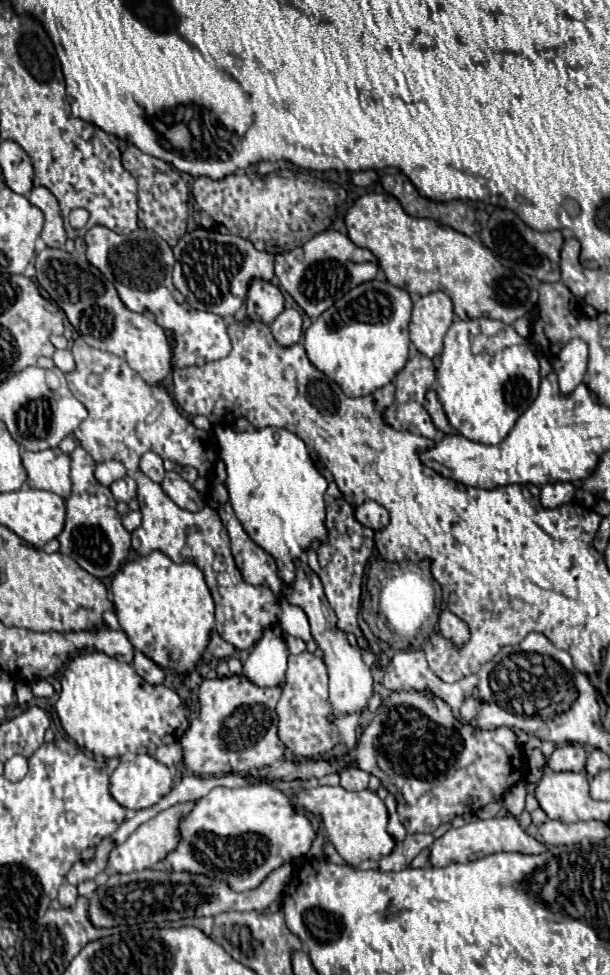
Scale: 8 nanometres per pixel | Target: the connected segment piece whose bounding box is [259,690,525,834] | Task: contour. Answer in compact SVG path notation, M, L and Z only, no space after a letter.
M431 690L393 692L385 704L381 704L379 712L371 720L371 724L363 730L363 736L357 742L357 748L347 756L333 762L279 762L273 768L259 770L259 776L273 780L291 780L291 778L321 778L341 768L341 764L357 764L361 770L375 774L389 792L397 798L397 814L407 834L429 832L433 834L441 824L451 822L455 816L475 814L479 808L487 806L493 800L501 800L501 796L523 778L525 760L521 746L517 744L517 734L511 728L495 728L495 730L479 730L471 724L465 724L453 714L451 706L437 698Z

